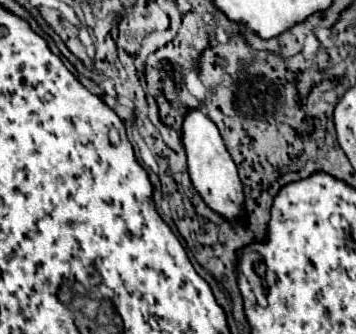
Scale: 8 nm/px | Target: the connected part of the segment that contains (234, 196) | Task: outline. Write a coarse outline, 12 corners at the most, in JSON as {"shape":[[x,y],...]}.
{"shape":[[187,110],[181,138],[195,190],[227,220],[243,186],[217,126]]}

